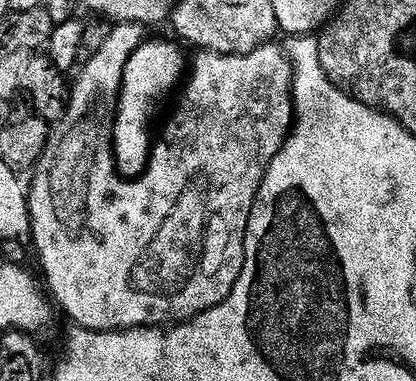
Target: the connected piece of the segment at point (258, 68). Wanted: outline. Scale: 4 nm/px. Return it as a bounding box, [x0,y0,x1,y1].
[27,24,295,333]

